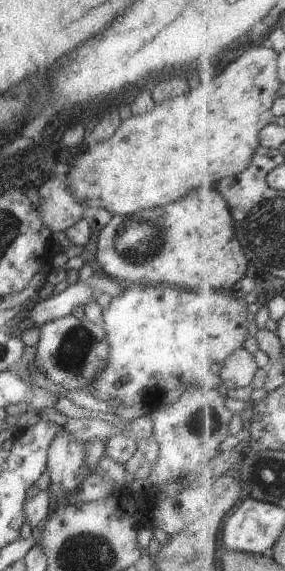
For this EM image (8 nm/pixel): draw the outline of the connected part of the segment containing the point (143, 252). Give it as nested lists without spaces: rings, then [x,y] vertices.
[[[198,187],[188,192],[182,200],[176,200],[154,210],[142,210],[140,218],[138,212],[112,215],[96,236],[96,266],[102,270],[103,276],[118,280],[123,287],[152,286],[156,282],[162,282],[190,290],[224,291],[240,282],[246,276],[246,272],[252,272],[234,225],[235,217],[232,216],[231,210],[228,210],[226,200],[212,188],[208,190],[205,187]]]

